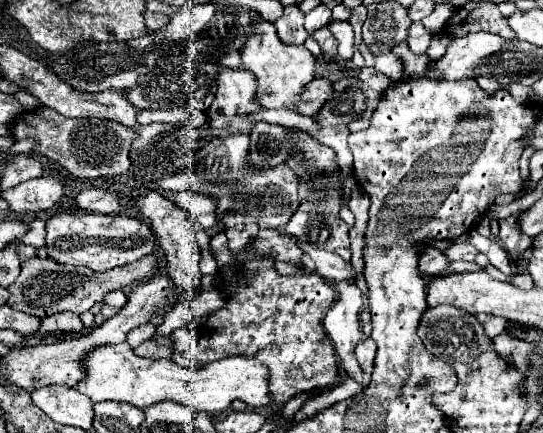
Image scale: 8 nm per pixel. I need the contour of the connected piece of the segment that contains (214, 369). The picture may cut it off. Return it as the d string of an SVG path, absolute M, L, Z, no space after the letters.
M128 343L100 345L86 353L82 359L84 379L74 385L76 391L90 397L92 403L100 401L122 401L138 409L146 409L160 401L176 401L196 411L220 415L230 407L230 401L242 399L250 407L264 407L268 399L268 369L244 357L228 357L200 369L188 369L176 365L172 359L148 359L134 353Z

